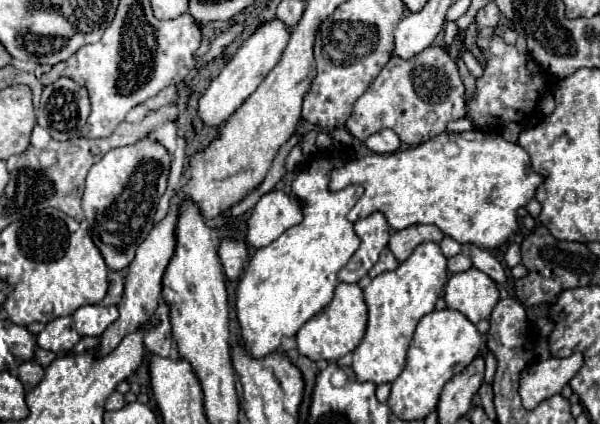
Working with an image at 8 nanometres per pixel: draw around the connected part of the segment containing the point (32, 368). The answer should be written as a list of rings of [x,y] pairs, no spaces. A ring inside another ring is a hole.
[[[26,361],[26,363],[22,363],[20,369],[18,369],[18,377],[20,377],[24,389],[30,391],[30,389],[34,389],[34,387],[42,381],[44,369],[42,369],[36,361]]]

